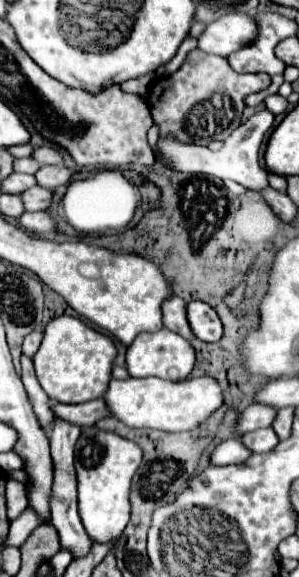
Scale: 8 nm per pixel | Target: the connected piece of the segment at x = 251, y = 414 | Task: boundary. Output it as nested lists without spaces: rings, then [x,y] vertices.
[[[250,405],[246,407],[238,421],[236,421],[236,427],[234,427],[234,433],[236,435],[244,435],[244,433],[250,433],[254,429],[260,429],[260,427],[270,427],[272,421],[274,421],[274,415],[276,415],[276,409],[268,409],[266,405]]]

